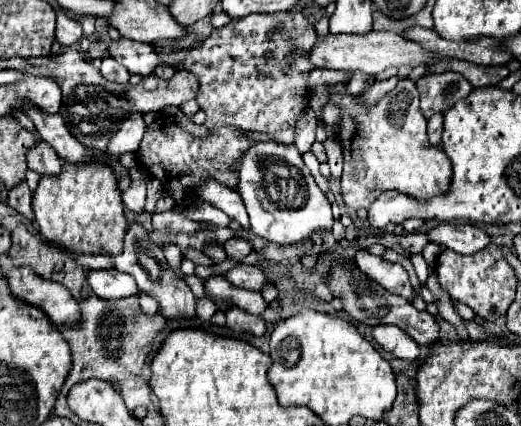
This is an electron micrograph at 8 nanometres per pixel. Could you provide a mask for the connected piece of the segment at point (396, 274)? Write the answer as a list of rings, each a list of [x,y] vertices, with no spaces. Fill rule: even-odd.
[[[365,249],[357,251],[355,263],[369,279],[373,279],[381,287],[385,287],[385,291],[399,295],[399,297],[407,299],[409,303],[413,301],[413,287],[409,283],[409,275],[401,263],[387,263],[385,259],[375,257]]]

